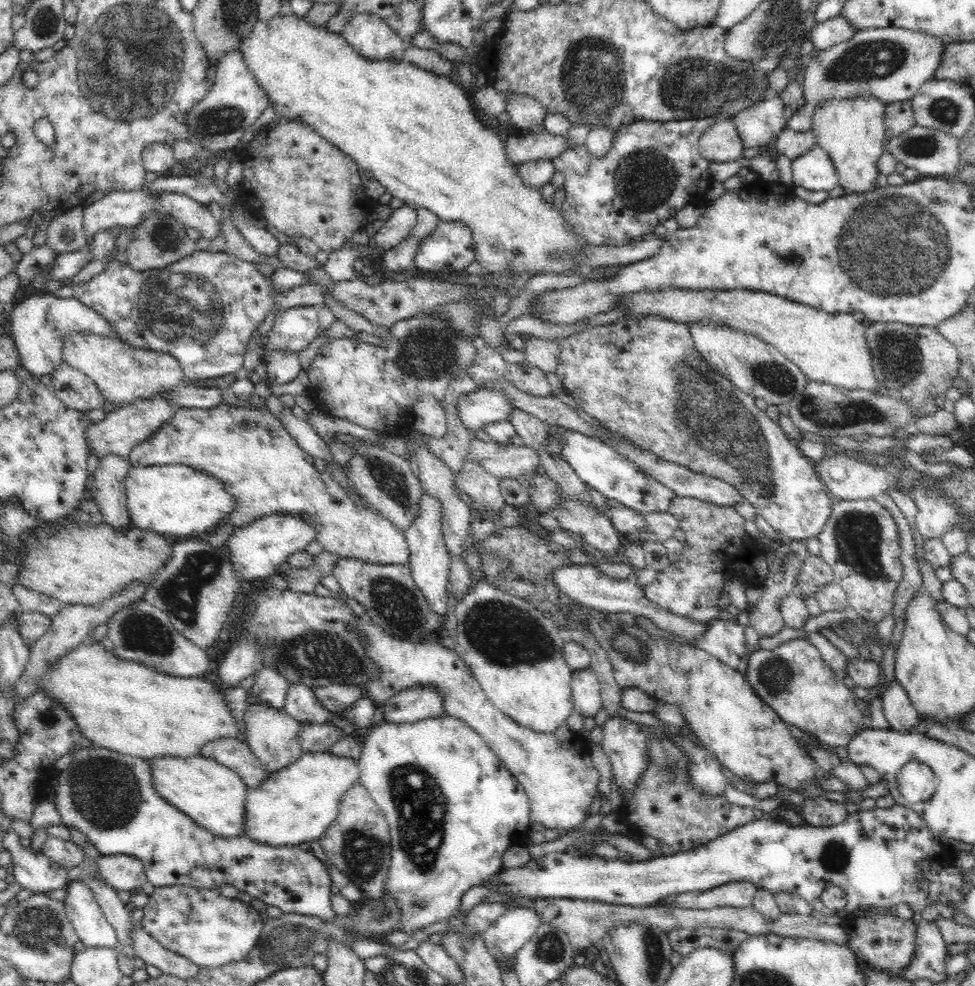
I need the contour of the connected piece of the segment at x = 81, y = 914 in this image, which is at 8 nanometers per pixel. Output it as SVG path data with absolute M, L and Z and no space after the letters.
M68 880L66 898L67 923L72 924L85 947L119 949L114 927L106 920L93 892L81 880Z

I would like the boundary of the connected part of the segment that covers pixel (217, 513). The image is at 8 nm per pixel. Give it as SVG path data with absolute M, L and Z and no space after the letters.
M185 465L132 466L124 481L128 513L133 527L167 538L185 540L196 534L206 535L211 527L222 524L224 516L234 512L234 499L218 479Z

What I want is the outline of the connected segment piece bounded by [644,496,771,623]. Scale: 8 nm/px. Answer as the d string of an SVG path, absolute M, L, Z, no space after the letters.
M676 496L668 513L678 518L680 529L686 535L685 547L678 561L658 571L652 583L644 588L650 602L670 613L706 623L717 617L719 599L728 591L730 580L739 580L747 587L762 584L769 571L766 557L771 551L759 547L745 533L745 518L735 508Z

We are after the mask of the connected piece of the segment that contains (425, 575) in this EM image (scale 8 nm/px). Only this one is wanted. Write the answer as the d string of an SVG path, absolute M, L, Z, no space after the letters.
M423 490L418 518L414 518L413 526L410 526L404 534L410 553L408 565L415 585L420 590L420 593L424 595L424 599L428 601L430 611L445 617L450 592L448 590L450 555L443 538L441 512L440 503L424 493Z

